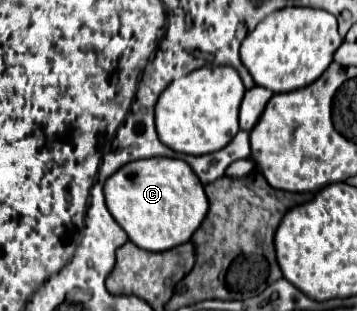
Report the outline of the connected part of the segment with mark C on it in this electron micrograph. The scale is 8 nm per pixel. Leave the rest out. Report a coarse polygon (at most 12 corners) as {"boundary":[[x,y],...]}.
{"boundary":[[182,159],[122,165],[106,205],[130,241],[168,251],[208,211]]}

